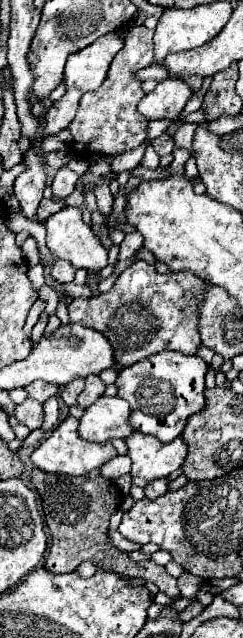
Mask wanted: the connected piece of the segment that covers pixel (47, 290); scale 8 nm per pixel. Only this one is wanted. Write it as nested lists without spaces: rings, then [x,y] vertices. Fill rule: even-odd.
[[[47,277],[47,283],[41,287],[39,297],[47,303],[45,311],[47,311],[49,315],[55,315],[55,313],[57,313],[57,305],[59,305],[59,291],[55,289],[55,281],[51,281],[51,279]]]

